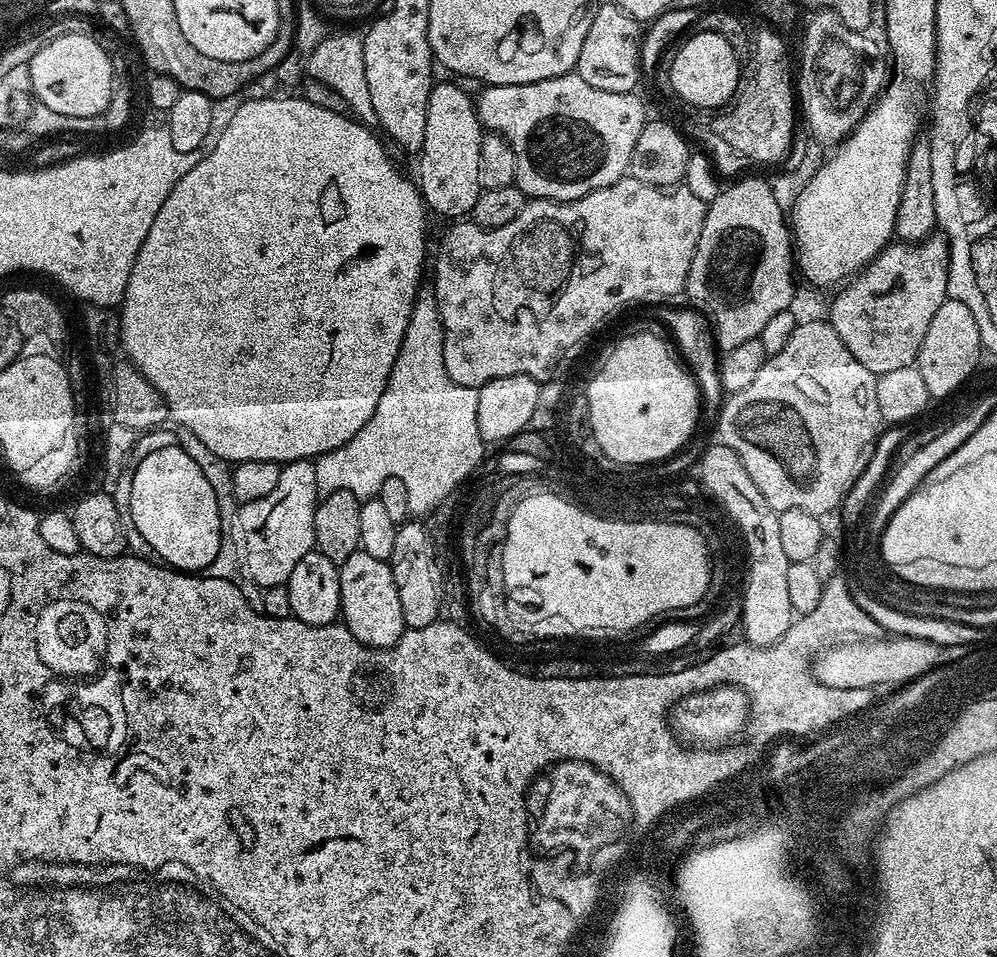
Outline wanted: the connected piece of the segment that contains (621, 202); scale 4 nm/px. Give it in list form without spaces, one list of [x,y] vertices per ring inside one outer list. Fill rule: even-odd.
[[[626,174],[618,182],[614,182],[610,186],[602,186],[602,190],[594,190],[590,194],[586,194],[582,198],[577,200],[534,200],[529,199],[525,203],[523,210],[518,214],[518,218],[514,218],[510,222],[506,222],[506,226],[498,226],[497,228],[484,228],[481,224],[473,224],[471,219],[464,218],[459,222],[452,222],[448,229],[444,232],[444,237],[440,240],[440,245],[436,248],[436,273],[432,276],[432,285],[430,285],[431,291],[436,297],[436,305],[438,306],[438,314],[440,315],[440,321],[442,322],[442,330],[444,331],[444,341],[442,342],[442,358],[446,362],[446,374],[450,374],[450,378],[454,378],[454,382],[458,382],[462,386],[470,386],[479,390],[486,382],[490,382],[494,378],[502,378],[503,376],[529,376],[535,380],[541,382],[547,381],[549,377],[553,375],[552,367],[567,354],[571,348],[576,348],[596,327],[599,326],[603,320],[611,318],[615,312],[620,312],[623,308],[628,308],[632,304],[632,300],[636,304],[656,304],[661,302],[668,302],[671,296],[681,295],[684,292],[686,286],[686,278],[690,274],[690,262],[694,262],[694,250],[698,246],[698,234],[702,234],[702,222],[706,218],[706,210],[708,204],[702,199],[690,194],[690,190],[683,186],[677,186],[674,188],[655,188],[650,186],[646,182],[642,182],[638,178],[634,178],[630,174]]]

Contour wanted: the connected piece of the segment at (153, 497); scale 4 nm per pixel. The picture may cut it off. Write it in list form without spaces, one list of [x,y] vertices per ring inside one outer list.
[[[181,446],[173,447],[156,448],[137,462],[128,488],[126,512],[131,527],[136,527],[137,534],[161,556],[159,559],[165,565],[181,572],[199,573],[221,555],[222,504],[216,500],[198,463]]]

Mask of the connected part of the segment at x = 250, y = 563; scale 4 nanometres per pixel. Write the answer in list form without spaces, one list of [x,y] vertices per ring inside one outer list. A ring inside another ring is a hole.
[[[290,460],[281,467],[278,486],[274,486],[271,494],[266,498],[258,498],[258,502],[241,504],[232,516],[232,533],[230,539],[236,547],[235,555],[240,558],[240,564],[249,581],[261,590],[279,584],[287,585],[290,574],[294,574],[294,566],[306,558],[308,552],[316,546],[314,534],[314,514],[318,503],[318,489],[316,487],[316,466],[312,460]]]

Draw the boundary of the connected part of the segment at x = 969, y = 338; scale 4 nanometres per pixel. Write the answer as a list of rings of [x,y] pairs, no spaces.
[[[947,299],[942,306],[938,306],[938,314],[934,314],[926,330],[926,338],[922,338],[915,367],[920,369],[922,379],[926,381],[929,397],[948,396],[972,371],[977,370],[981,355],[980,335],[978,325],[974,323],[974,314],[970,314],[970,309],[962,306],[962,302]]]

